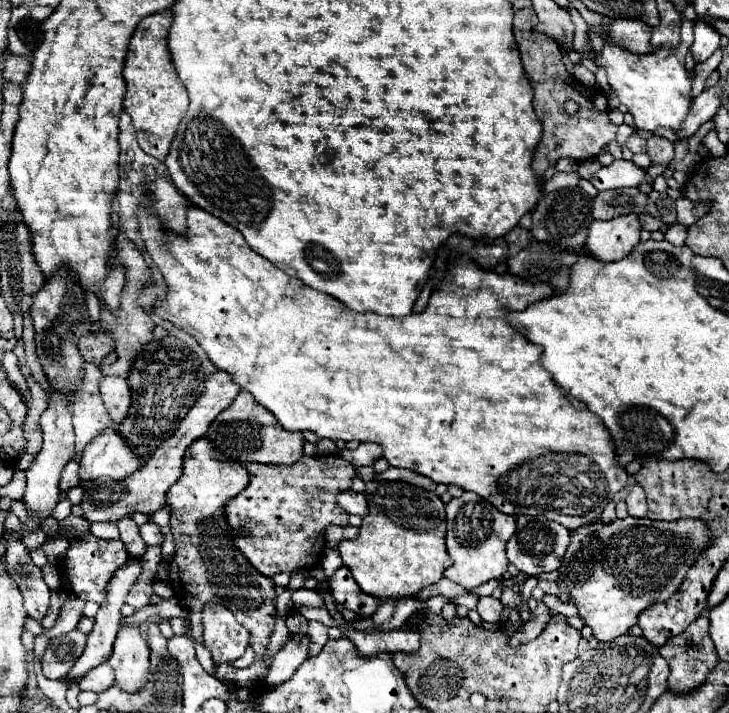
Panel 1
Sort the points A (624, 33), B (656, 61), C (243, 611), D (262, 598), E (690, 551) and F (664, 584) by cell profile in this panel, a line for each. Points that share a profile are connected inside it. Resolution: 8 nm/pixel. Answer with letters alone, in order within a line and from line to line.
A
B
C D
E F

